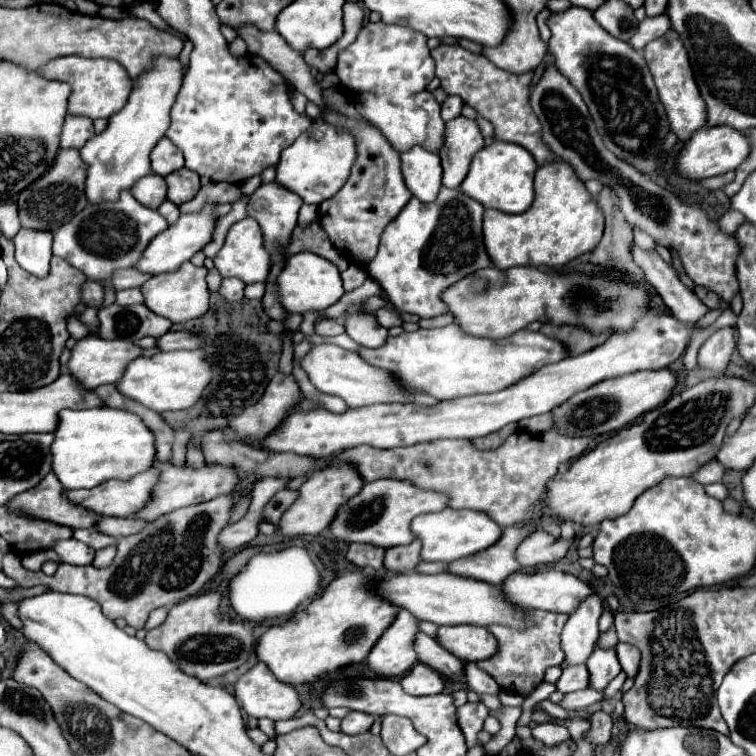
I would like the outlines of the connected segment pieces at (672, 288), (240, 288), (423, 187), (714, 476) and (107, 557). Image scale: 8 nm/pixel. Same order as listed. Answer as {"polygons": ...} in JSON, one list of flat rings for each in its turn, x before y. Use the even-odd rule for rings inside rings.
{"polygons":[[[632,243,632,259,644,271,646,281,670,307,676,319,696,325,698,319,708,313,708,307,678,279,676,269,668,265,656,251,644,251]],[[222,279,222,285,218,289,224,301,240,301,244,297,244,283,240,279]],[[414,145,410,151,400,153,400,161,406,187,412,191,412,195,424,203,434,201,442,187,440,157]],[[714,459,714,461,706,463,704,467,700,467,700,469,694,473,694,479,696,479,698,483,702,483,702,485,720,483,722,477,724,477,724,471,726,471,726,469,722,469,722,463,718,463,718,461]],[[112,545,104,549,96,551,92,564,97,568,104,568,111,564,116,555,117,547]]]}

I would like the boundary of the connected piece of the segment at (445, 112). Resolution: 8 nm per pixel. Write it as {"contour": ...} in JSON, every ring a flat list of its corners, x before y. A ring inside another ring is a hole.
{"contour":[[448,97,444,103,442,103,442,119,444,121,450,121,450,119,454,119,454,117,458,117,460,115,460,111,462,111,462,99,460,97]]}

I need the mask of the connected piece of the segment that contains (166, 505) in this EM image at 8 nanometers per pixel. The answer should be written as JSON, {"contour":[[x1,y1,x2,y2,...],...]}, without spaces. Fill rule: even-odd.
{"contour":[[184,463,180,467,178,465,168,465,160,475,160,483,154,487,154,499,142,511,138,511,136,517,154,521,154,519,158,519,158,515,170,513,174,509,188,507,188,505,198,505,198,503,210,501,218,495,226,495,236,487,238,477,240,475,238,475,238,471,234,471,234,467,222,467,220,463,204,463,202,467,192,467,188,463],[202,493,204,493,204,499,202,499]]}

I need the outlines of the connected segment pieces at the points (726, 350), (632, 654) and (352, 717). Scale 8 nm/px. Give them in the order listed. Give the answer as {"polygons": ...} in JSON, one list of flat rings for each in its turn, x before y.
{"polygons":[[[732,327,714,331,698,351,698,365,714,373,722,373,736,347,736,331]],[[618,643,616,655,618,655,618,661,620,661,626,677,636,677,638,665,640,665,640,651,630,643]],[[350,711,344,719,342,719,342,731,346,735,358,735,358,733,364,733,372,727,374,723,374,717,372,715,366,715,366,713,356,713,356,711]]]}

